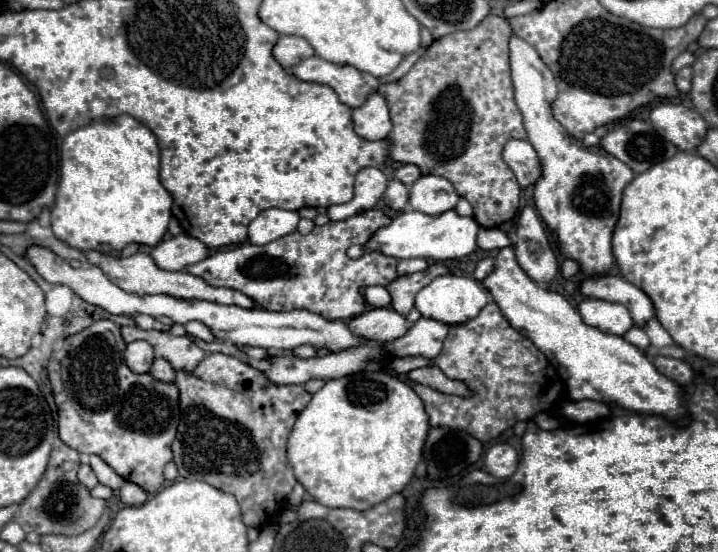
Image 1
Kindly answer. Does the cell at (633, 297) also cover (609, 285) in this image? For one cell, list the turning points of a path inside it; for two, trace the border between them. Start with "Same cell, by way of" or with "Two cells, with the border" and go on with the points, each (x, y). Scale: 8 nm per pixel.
Same cell, by way of (622, 289)

